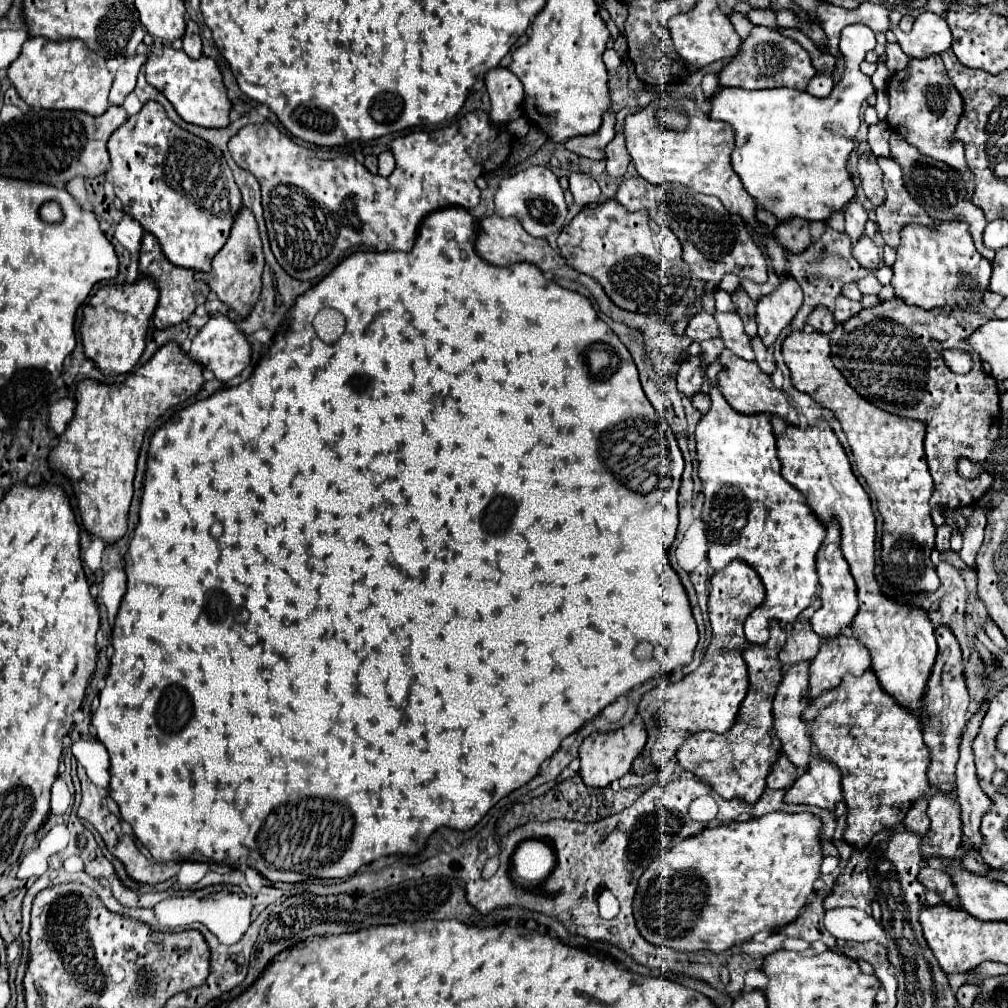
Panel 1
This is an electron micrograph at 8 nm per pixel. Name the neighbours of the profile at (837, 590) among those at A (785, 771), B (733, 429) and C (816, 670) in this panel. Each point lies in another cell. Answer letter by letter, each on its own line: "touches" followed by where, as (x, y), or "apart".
A: apart
B: touches (815, 560)
C: touches (832, 637)

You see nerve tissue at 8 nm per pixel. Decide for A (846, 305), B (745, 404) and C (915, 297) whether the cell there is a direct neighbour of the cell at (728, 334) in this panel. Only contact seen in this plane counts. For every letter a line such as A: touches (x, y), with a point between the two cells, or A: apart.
A: apart
B: touches (739, 356)
C: apart

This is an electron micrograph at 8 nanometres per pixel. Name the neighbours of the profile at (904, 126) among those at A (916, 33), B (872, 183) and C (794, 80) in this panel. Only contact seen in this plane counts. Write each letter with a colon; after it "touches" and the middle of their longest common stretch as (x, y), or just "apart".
A: touches (924, 58)
B: apart
C: apart

